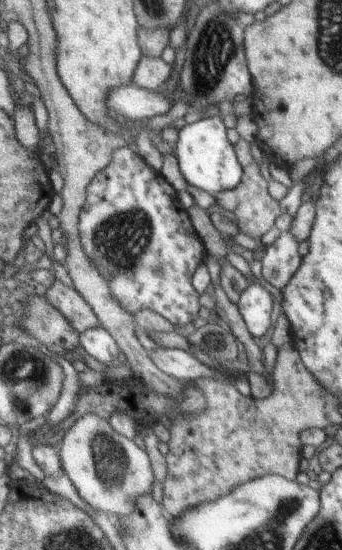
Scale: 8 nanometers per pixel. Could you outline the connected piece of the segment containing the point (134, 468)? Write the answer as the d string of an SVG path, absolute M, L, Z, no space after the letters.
M89 412L85 416L81 416L79 420L75 420L75 424L67 430L59 447L59 452L64 473L76 488L78 495L97 511L103 511L109 516L129 514L135 508L137 496L150 494L150 486L154 477L145 450L138 448L133 440L117 434L109 425L109 420L97 412Z

